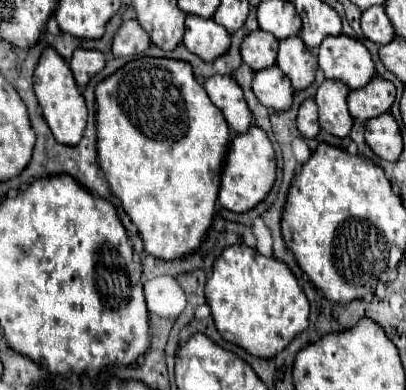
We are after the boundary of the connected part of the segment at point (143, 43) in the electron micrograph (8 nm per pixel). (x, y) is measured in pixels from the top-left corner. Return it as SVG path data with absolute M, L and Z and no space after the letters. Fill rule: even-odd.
M128 20L124 22L112 42L112 54L114 56L132 56L140 54L150 46L150 36L148 32L140 26L138 20Z

